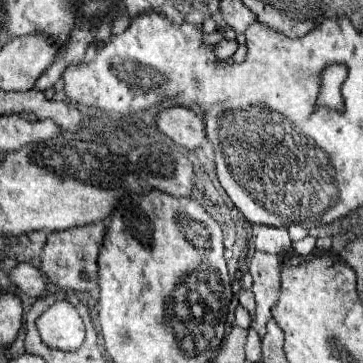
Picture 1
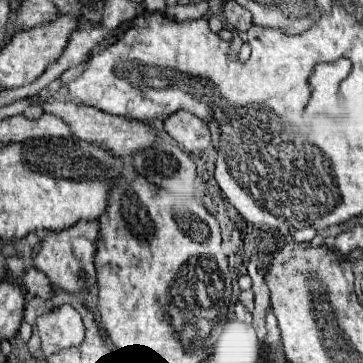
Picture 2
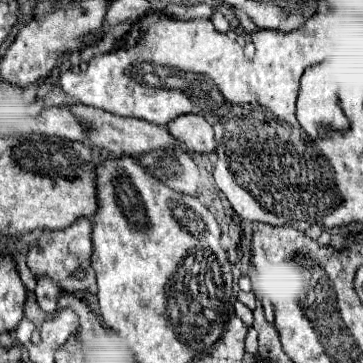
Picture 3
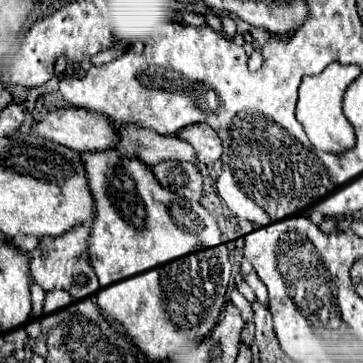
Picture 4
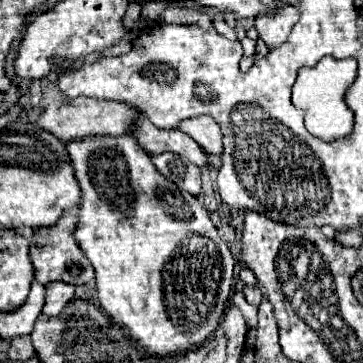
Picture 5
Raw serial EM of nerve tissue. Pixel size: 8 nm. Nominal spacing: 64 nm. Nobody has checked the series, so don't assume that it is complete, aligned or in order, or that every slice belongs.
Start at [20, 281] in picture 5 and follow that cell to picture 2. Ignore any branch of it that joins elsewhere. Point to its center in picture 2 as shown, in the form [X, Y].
[5, 308]

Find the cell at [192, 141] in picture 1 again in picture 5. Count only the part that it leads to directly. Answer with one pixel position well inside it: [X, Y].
[208, 134]

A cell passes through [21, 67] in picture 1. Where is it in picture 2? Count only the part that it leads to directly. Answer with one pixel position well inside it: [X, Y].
[24, 59]

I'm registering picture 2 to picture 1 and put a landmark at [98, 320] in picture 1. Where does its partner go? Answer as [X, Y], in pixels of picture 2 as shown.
[98, 320]

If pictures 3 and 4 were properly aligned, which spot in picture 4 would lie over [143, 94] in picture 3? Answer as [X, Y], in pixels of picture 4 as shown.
[146, 101]

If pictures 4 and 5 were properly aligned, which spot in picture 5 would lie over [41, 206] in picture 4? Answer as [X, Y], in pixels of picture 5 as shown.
[38, 199]

